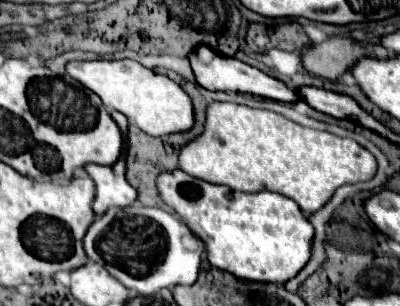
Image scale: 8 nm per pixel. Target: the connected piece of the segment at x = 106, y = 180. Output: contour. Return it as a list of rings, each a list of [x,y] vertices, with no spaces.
[[[120,160],[120,162],[116,162],[116,166],[110,166],[110,168],[96,166],[96,164],[86,166],[88,174],[92,176],[92,180],[96,184],[96,198],[94,198],[96,216],[102,216],[112,206],[126,208],[136,202],[138,192],[126,180],[124,164],[126,162]]]

